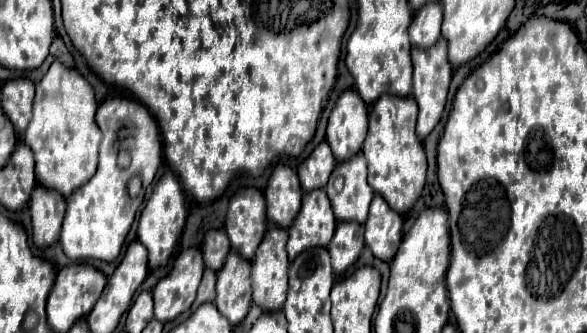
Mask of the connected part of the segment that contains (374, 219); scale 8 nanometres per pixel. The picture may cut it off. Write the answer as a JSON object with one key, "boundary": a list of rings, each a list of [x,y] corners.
{"boundary":[[[374,195],[368,219],[364,223],[366,227],[366,245],[372,249],[374,257],[382,261],[390,261],[400,245],[402,239],[402,215],[392,211],[388,203],[384,203],[382,195]]]}

